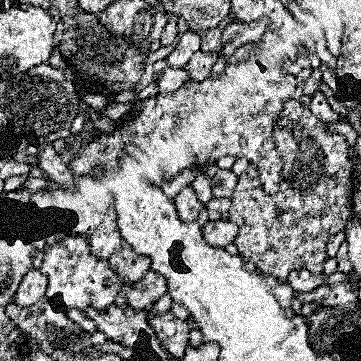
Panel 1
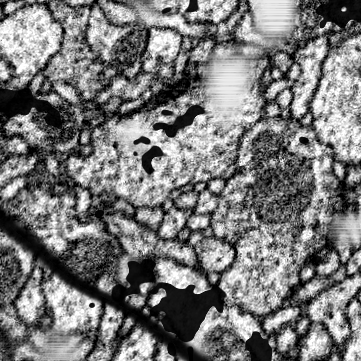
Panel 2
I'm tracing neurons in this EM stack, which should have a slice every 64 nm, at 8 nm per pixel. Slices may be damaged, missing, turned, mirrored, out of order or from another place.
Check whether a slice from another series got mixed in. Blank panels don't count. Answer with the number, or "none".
none

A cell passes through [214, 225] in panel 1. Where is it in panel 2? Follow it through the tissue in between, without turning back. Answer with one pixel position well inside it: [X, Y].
[213, 255]

